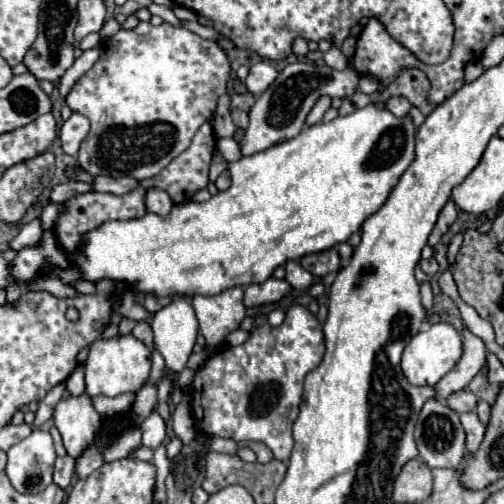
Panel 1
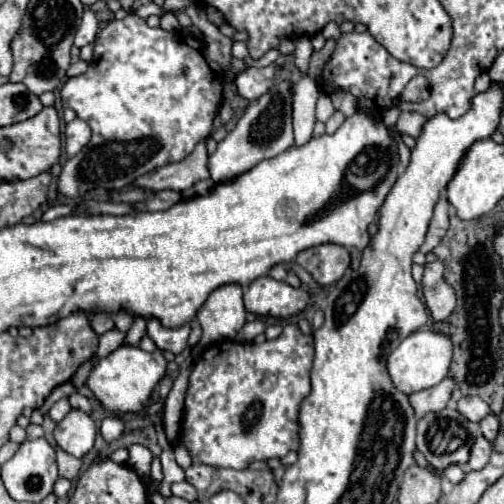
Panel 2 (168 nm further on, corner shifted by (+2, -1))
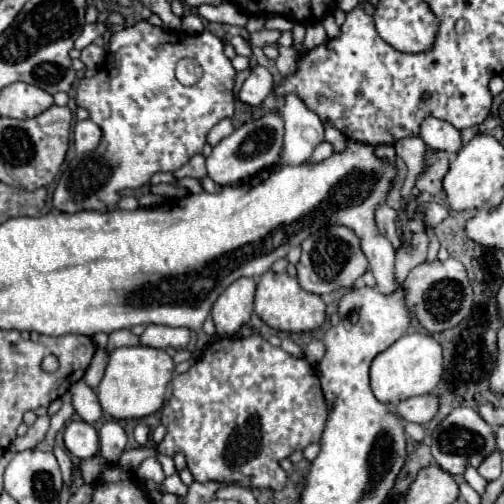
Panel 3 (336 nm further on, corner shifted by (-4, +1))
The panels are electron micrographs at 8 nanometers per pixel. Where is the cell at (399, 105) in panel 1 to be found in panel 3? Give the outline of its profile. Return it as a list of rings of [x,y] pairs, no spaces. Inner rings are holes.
[[[426,118],[420,126],[420,138],[426,142],[428,148],[456,152],[462,146],[462,134],[452,124],[438,120],[438,118]]]

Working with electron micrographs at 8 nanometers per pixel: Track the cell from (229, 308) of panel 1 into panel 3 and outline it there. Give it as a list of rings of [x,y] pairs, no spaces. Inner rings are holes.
[[[238,278],[232,282],[216,300],[212,308],[212,318],[216,324],[216,334],[236,336],[244,324],[250,322],[254,308],[256,280],[254,278]]]

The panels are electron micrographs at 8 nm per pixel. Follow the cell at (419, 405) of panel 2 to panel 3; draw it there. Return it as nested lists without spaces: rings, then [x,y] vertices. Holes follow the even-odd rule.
[[[424,394],[424,396],[412,396],[408,400],[402,400],[396,408],[396,414],[404,422],[426,424],[436,414],[436,408],[438,408],[438,398],[434,394]]]

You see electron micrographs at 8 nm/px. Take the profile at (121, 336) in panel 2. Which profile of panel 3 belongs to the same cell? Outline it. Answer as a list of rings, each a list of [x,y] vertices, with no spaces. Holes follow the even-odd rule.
[[[98,350],[98,352],[94,354],[94,358],[92,358],[92,362],[90,362],[90,366],[88,366],[84,378],[82,378],[82,380],[84,380],[92,390],[98,388],[102,376],[104,376],[106,362],[108,362],[108,352],[106,352],[106,350]]]

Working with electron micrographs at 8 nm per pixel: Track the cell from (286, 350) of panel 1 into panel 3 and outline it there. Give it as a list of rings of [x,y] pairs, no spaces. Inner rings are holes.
[[[254,332],[252,336],[234,336],[234,338],[218,338],[216,342],[212,342],[194,362],[194,366],[184,372],[184,374],[174,374],[172,380],[172,396],[166,400],[164,408],[162,408],[162,424],[166,426],[166,436],[164,440],[158,444],[158,452],[166,454],[166,456],[174,456],[178,452],[182,452],[186,456],[186,464],[188,470],[192,472],[196,482],[224,482],[224,484],[236,484],[242,488],[258,488],[258,490],[282,490],[286,486],[286,472],[280,468],[280,460],[288,458],[292,452],[296,450],[304,450],[308,444],[318,442],[322,432],[324,432],[324,424],[326,424],[326,416],[328,416],[328,406],[326,400],[322,396],[322,388],[320,388],[320,380],[316,376],[316,370],[310,366],[310,362],[306,358],[292,358],[288,356],[282,348],[272,346],[266,338],[262,338],[262,334]]]

